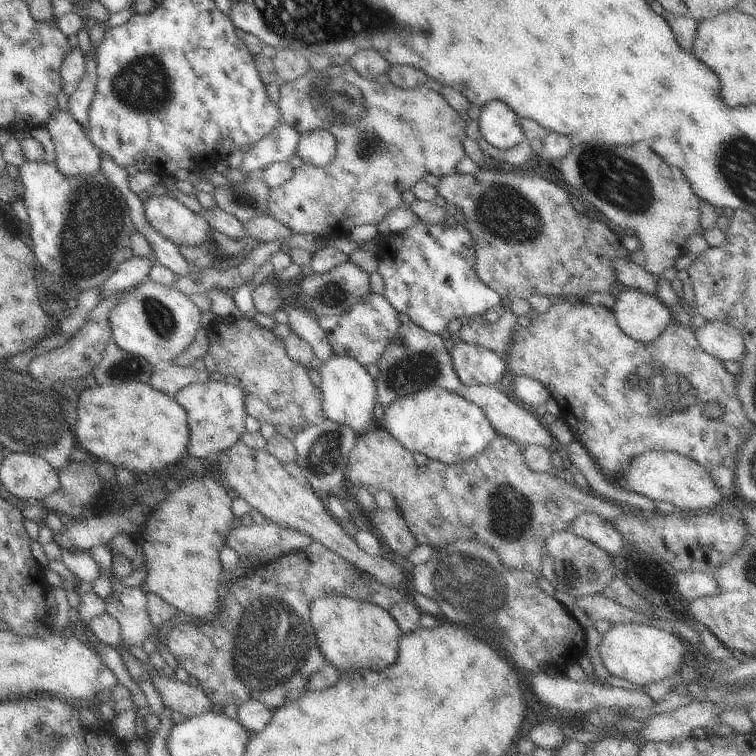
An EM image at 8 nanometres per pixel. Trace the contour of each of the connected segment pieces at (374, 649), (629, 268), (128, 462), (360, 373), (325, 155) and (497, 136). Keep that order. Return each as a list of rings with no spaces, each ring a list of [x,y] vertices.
[[[320,596],[310,605],[312,626],[316,630],[316,638],[322,648],[322,656],[334,668],[343,672],[351,669],[366,668],[366,670],[386,670],[396,662],[399,651],[399,640],[403,636],[402,630],[394,617],[380,606],[371,602],[350,597]]]
[[[631,257],[614,258],[612,266],[614,266],[615,278],[620,280],[622,284],[648,294],[656,295],[658,281],[661,277],[650,274],[648,270],[636,264]]]
[[[150,383],[97,385],[84,390],[77,403],[76,441],[84,451],[116,467],[126,467],[145,476],[154,470],[162,472],[163,468],[176,466],[186,456],[189,443],[187,412],[175,398],[156,390]]]
[[[332,354],[326,362],[319,364],[319,374],[321,384],[319,389],[322,391],[322,410],[327,418],[352,426],[352,430],[357,436],[366,434],[368,430],[377,426],[374,421],[374,408],[376,408],[376,385],[374,379],[354,358],[342,354]]]
[[[316,129],[301,133],[297,155],[305,164],[326,166],[335,159],[336,153],[337,140],[329,130]]]
[[[493,100],[481,111],[478,118],[480,133],[490,146],[507,151],[526,139],[520,126],[521,116],[506,102]]]

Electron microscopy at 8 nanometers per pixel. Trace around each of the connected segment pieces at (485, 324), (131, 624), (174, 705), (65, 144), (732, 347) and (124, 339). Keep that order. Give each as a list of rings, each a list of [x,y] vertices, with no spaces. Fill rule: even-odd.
[[[500,307],[500,318],[494,323],[473,318],[460,328],[460,338],[464,343],[476,343],[505,355],[512,343],[512,336],[518,329],[518,317],[509,308]]]
[[[114,582],[111,589],[106,611],[120,623],[121,640],[128,646],[142,647],[156,632],[148,614],[148,593],[141,586],[129,587],[121,582]]]
[[[160,673],[150,680],[160,694],[164,706],[172,712],[183,714],[186,718],[216,708],[195,682],[185,683],[175,678],[170,679]]]
[[[57,107],[46,126],[54,143],[56,166],[66,178],[90,177],[101,169],[101,152],[68,110]]]
[[[724,321],[706,322],[703,326],[693,327],[693,333],[700,348],[720,360],[740,361],[744,356],[744,338],[739,330]]]
[[[148,278],[120,300],[110,312],[111,338],[122,350],[144,358],[150,366],[174,360],[192,344],[200,330],[201,310],[180,290]]]

